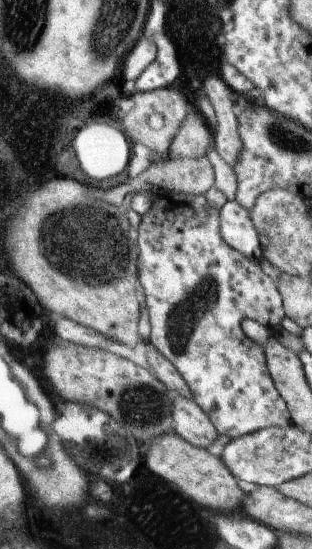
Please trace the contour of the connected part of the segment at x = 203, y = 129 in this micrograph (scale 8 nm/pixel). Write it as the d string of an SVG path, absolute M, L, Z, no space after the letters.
M190 108L187 117L183 118L181 126L173 136L169 158L201 158L206 154L207 148L213 144L214 137L211 136L207 125L195 109Z

